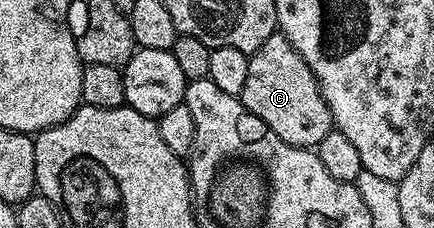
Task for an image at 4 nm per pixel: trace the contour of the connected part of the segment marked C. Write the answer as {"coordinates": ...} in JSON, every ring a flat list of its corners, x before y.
{"coordinates":[[274,34,263,42,259,51,252,53,247,66,247,83,240,94,240,102,246,112,255,114,283,142,296,148,316,149,327,134,334,131,333,115,317,85,311,66,299,58,299,54,287,42,287,38]]}

